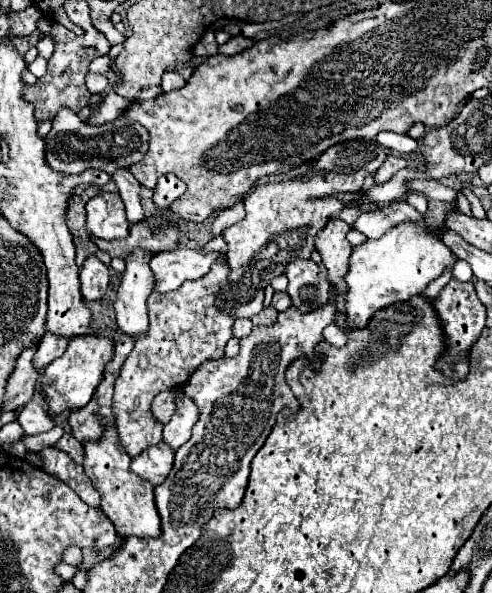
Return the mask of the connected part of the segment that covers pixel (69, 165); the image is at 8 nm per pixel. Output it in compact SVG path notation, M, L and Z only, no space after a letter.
M66 107L60 109L58 115L54 117L52 129L44 137L44 141L46 141L46 163L54 171L66 175L78 175L90 167L114 175L116 169L138 163L148 151L148 131L142 125L126 121L126 117L118 117L114 123L92 127L88 123L82 123L78 115Z

